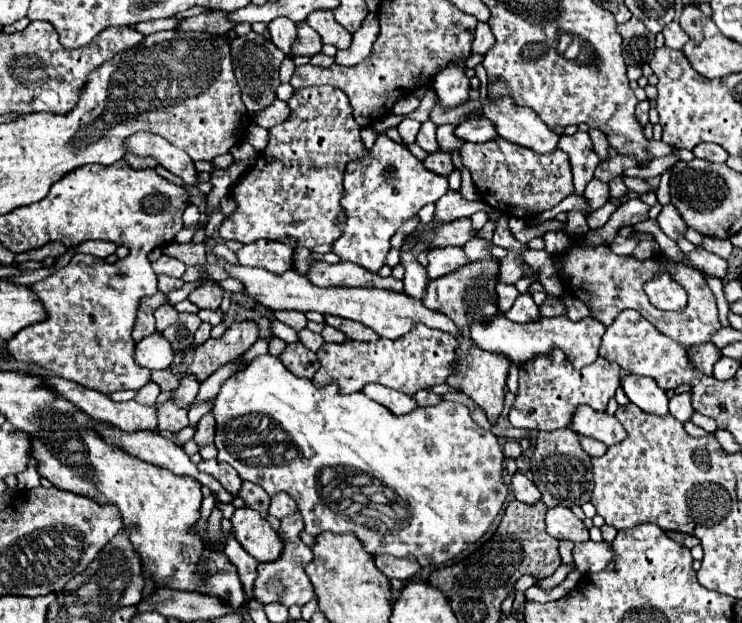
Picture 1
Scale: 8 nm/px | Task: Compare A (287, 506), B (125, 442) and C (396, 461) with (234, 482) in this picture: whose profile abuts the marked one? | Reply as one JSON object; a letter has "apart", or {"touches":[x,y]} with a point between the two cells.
{"A":"apart","B":{"touches":[215,480]},"C":{"touches":[231,466]}}

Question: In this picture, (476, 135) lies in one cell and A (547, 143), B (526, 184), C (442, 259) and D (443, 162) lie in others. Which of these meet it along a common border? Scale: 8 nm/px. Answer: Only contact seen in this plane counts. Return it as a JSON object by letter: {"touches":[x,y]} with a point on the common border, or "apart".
{"A":{"touches":[491,124]},"B":{"touches":[480,142]},"C":"apart","D":"apart"}

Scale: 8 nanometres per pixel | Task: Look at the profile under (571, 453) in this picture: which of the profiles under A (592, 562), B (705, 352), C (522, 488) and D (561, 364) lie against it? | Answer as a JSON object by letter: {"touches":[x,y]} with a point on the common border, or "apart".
{"A":"apart","B":"apart","C":{"touches":[537,487]},"D":{"touches":[545,431]}}

